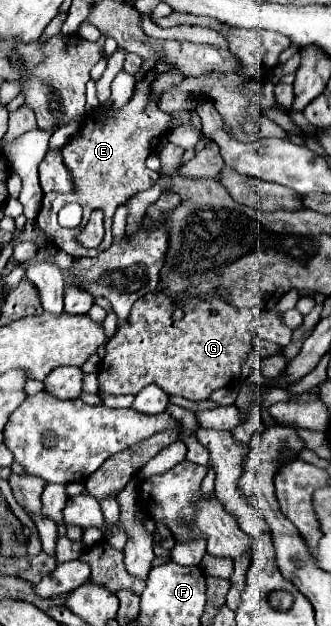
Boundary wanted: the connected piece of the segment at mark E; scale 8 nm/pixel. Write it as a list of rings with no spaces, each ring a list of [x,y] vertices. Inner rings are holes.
[[[159,61],[141,81],[137,81],[133,95],[125,107],[117,109],[113,115],[107,115],[103,107],[93,111],[93,115],[87,115],[87,119],[79,129],[79,135],[63,147],[63,161],[73,175],[75,193],[71,195],[47,193],[43,197],[43,205],[37,215],[37,225],[47,233],[49,243],[57,245],[59,249],[63,249],[73,257],[95,257],[97,253],[113,245],[111,221],[117,207],[123,205],[135,193],[151,189],[159,179],[159,173],[147,169],[145,161],[153,153],[151,141],[167,135],[175,125],[173,125],[173,117],[169,113],[163,113],[157,103],[161,93],[175,89],[177,83],[183,79],[185,79],[183,73],[175,69],[169,61]],[[69,203],[79,203],[83,207],[83,221],[75,229],[65,229],[57,223],[57,213]],[[95,209],[101,209],[105,213],[105,237],[97,249],[87,249],[77,241],[77,235],[87,225],[89,215]]]

